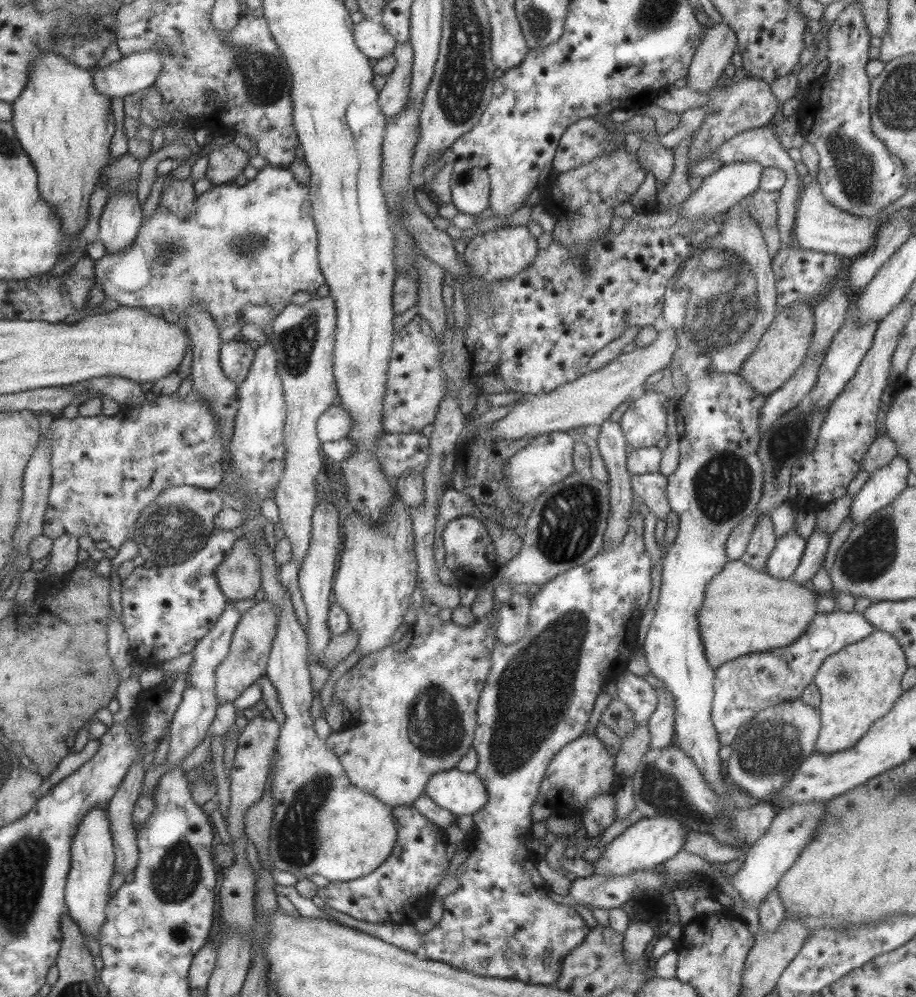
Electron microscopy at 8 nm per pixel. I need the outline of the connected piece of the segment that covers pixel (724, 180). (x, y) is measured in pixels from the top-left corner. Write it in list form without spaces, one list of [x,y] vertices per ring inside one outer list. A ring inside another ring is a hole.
[[[731,162],[721,165],[719,170],[704,176],[696,190],[680,203],[680,216],[687,220],[705,220],[725,212],[739,200],[758,190],[762,166],[756,162]]]

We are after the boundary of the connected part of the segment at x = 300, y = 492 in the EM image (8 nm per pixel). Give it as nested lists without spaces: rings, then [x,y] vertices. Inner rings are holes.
[[[312,295],[312,298],[301,305],[287,303],[281,312],[273,319],[270,325],[271,334],[267,341],[275,351],[275,372],[282,384],[286,417],[283,427],[283,444],[285,447],[284,469],[281,479],[274,489],[279,513],[279,524],[284,532],[285,538],[291,544],[291,560],[297,561],[298,566],[307,554],[307,548],[311,542],[311,518],[316,506],[315,476],[321,470],[323,464],[322,443],[316,435],[316,420],[320,414],[333,404],[336,396],[335,379],[332,375],[332,356],[335,332],[335,305],[334,300],[328,295],[322,298]]]

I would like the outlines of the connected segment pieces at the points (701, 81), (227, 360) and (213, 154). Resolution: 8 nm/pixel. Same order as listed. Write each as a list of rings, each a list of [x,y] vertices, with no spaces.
[[[725,22],[705,26],[701,43],[689,64],[685,86],[705,95],[722,79],[724,68],[729,64],[736,48],[736,35]]]
[[[230,340],[220,344],[219,364],[223,374],[236,385],[243,382],[253,362],[255,351],[247,341]]]
[[[228,143],[219,149],[210,150],[208,165],[204,174],[213,185],[220,185],[227,180],[235,179],[247,166],[247,153],[234,144]]]

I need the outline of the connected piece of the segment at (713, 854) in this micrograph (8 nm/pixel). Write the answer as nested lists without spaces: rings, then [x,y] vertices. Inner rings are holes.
[[[687,829],[684,832],[684,846],[682,849],[700,856],[709,863],[725,864],[729,860],[735,860],[744,856],[748,847],[748,845],[737,848],[721,846],[715,842],[715,839],[710,834]]]

